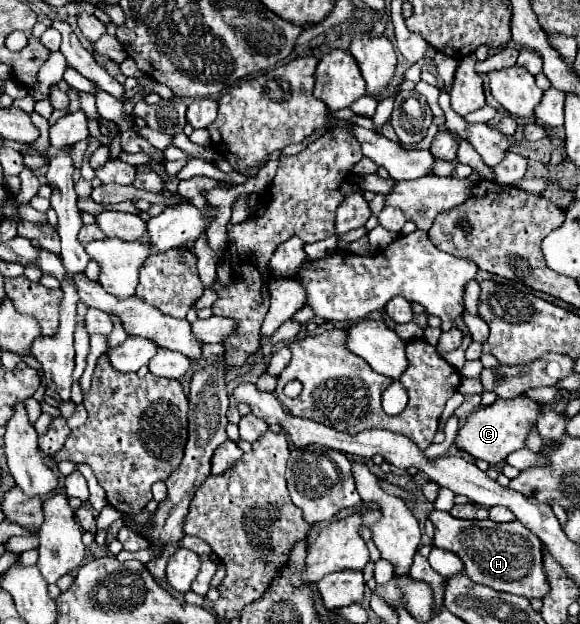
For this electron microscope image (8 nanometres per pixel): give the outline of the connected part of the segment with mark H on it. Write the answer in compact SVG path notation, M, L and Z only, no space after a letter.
M436 509L428 513L428 519L436 529L434 545L456 553L464 561L464 571L474 583L488 585L496 591L524 595L526 599L544 597L544 593L548 593L548 581L542 569L542 541L518 519L510 523L496 523L490 519L466 521Z

